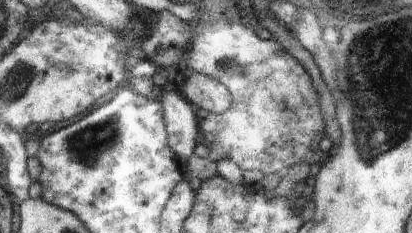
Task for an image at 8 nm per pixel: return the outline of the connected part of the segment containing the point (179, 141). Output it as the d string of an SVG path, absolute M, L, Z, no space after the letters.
M170 87L164 88L161 99L168 145L176 157L183 161L195 153L198 144L198 118L195 108L183 94Z

